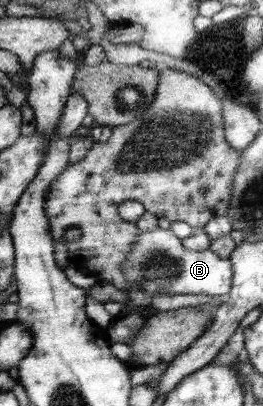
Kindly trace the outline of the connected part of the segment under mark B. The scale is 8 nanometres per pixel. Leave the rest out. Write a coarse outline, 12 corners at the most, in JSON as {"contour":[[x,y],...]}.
{"contour":[[171,229],[141,232],[121,269],[155,294],[225,297],[232,261],[188,249]]}

